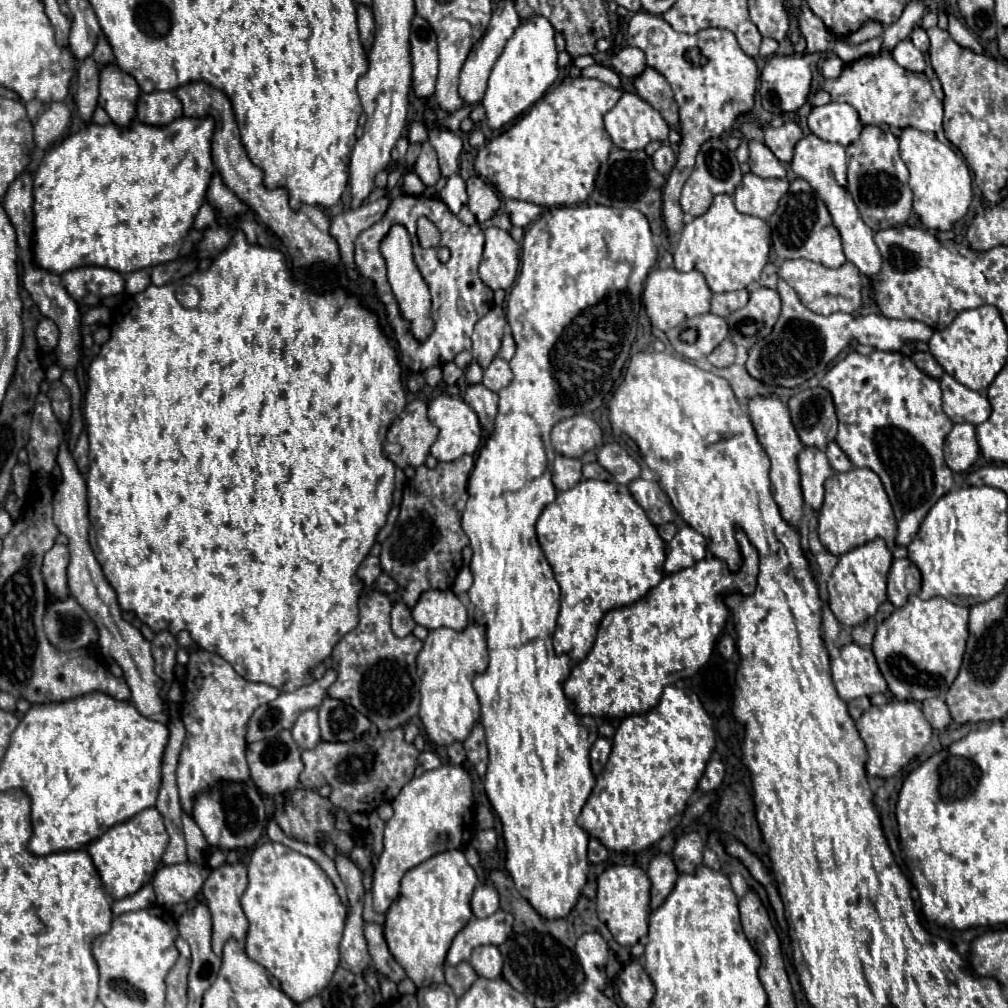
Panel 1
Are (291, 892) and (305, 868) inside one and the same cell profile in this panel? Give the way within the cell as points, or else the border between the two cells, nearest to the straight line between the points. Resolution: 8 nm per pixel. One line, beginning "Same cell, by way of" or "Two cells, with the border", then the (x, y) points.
Same cell, by way of (306, 881)

